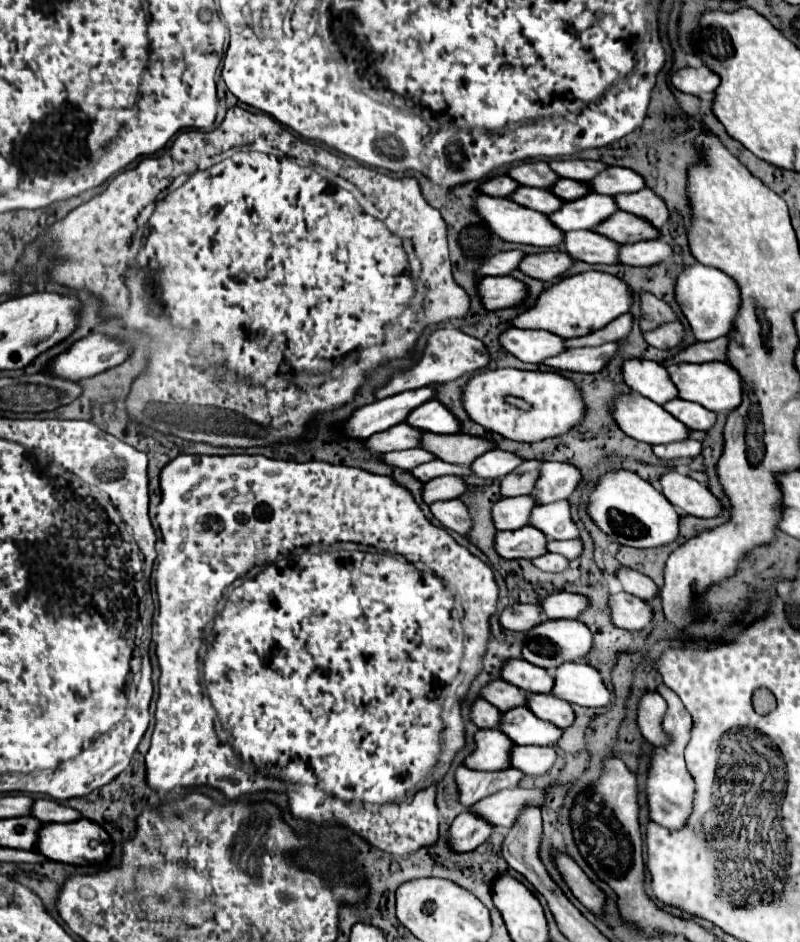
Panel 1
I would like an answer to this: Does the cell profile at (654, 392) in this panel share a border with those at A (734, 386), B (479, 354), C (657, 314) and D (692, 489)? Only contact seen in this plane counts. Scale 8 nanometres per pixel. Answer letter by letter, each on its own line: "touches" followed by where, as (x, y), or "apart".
A: touches (675, 385)
B: apart
C: apart
D: apart

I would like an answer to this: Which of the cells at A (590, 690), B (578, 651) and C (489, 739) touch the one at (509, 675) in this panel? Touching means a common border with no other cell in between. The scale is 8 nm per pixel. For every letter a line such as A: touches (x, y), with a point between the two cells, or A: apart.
A: touches (553, 681)
B: touches (536, 665)
C: apart

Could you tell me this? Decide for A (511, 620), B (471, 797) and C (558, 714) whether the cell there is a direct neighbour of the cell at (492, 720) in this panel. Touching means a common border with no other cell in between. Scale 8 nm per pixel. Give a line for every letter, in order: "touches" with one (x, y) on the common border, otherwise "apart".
A: apart
B: apart
C: apart

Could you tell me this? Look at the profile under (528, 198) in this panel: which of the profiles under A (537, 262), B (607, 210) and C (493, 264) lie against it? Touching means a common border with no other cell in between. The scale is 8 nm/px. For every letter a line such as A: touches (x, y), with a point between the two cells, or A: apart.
A: apart
B: touches (558, 209)
C: apart

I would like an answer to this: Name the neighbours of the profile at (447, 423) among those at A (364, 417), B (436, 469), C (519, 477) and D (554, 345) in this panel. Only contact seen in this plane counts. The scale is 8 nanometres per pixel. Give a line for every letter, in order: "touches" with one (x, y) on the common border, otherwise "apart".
A: touches (419, 405)
B: apart
C: apart
D: apart

